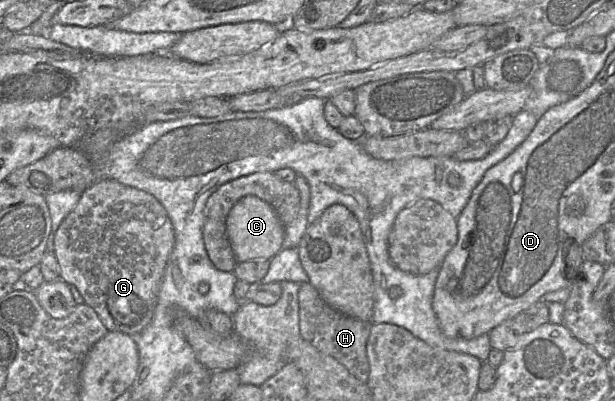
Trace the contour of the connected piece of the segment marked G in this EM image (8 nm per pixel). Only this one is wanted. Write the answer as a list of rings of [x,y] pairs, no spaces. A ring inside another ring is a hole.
[[[106,178],[89,186],[74,210],[61,222],[54,237],[54,254],[60,278],[77,288],[85,304],[95,310],[107,330],[132,336],[142,331],[154,316],[166,265],[174,245],[173,224],[156,197]]]

